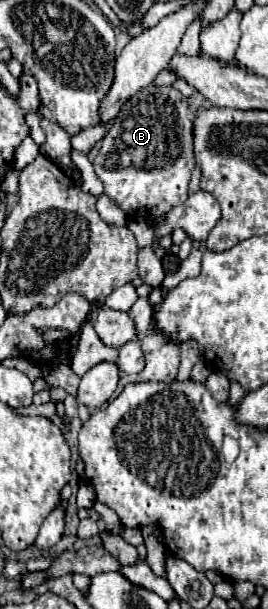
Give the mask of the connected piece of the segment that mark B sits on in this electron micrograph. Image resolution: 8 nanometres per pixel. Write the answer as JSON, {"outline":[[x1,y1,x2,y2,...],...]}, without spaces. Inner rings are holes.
{"outline":[[146,86,136,92,116,116,112,128,100,142,98,156,94,158,94,172,104,182,104,192,114,200,130,218,144,218,154,224,172,206,180,206,188,198,188,182,194,168,192,152,192,118,186,98,174,86]]}

